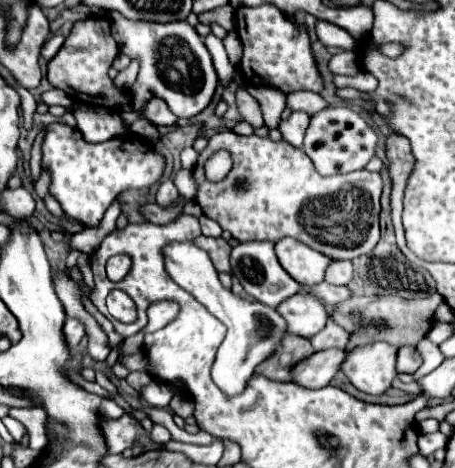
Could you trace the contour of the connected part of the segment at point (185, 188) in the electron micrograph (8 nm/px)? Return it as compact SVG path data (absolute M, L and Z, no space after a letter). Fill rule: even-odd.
M180 169L176 173L176 177L174 177L174 185L176 185L176 189L180 191L182 197L194 199L194 195L196 195L196 183L192 179L192 171L190 169Z

